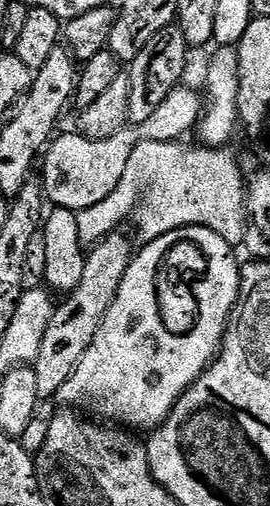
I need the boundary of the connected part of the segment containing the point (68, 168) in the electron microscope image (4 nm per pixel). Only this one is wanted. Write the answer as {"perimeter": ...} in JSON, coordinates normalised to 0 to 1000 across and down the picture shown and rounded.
{"perimeter":[[[663,168],[644,180],[615,192],[615,200],[585,211],[570,225],[541,235],[537,243],[504,249],[474,249],[452,259],[437,259],[419,273],[385,275],[378,279],[326,277],[285,261],[267,259],[244,267],[219,265],[167,296],[156,320],[163,330],[156,346],[148,346],[152,364],[163,370],[167,391],[211,411],[256,413],[267,419],[296,419],[307,413],[330,413],[356,407],[385,391],[411,385],[437,362],[463,344],[467,324],[478,322],[478,310],[493,304],[493,292],[519,287],[522,279],[541,281],[622,281],[663,277],[667,271],[696,259],[722,257],[748,229],[756,200],[737,188],[689,174],[689,168]]]}

